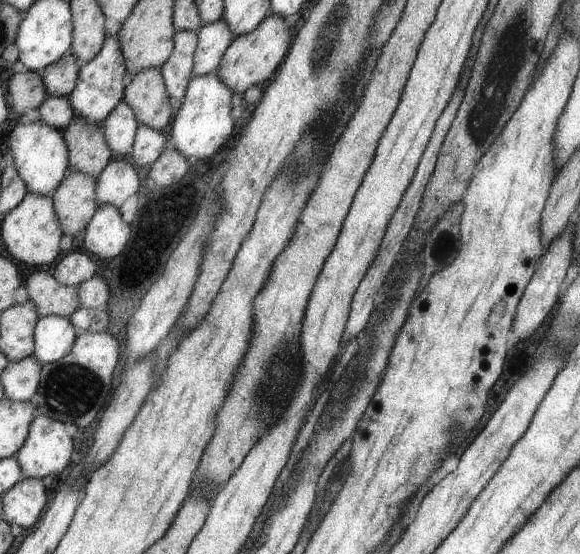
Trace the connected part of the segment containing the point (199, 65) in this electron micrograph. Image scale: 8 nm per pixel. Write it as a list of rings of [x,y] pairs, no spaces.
[[[225,17],[211,24],[204,24],[198,31],[193,71],[198,76],[217,73],[226,48],[235,38]]]

